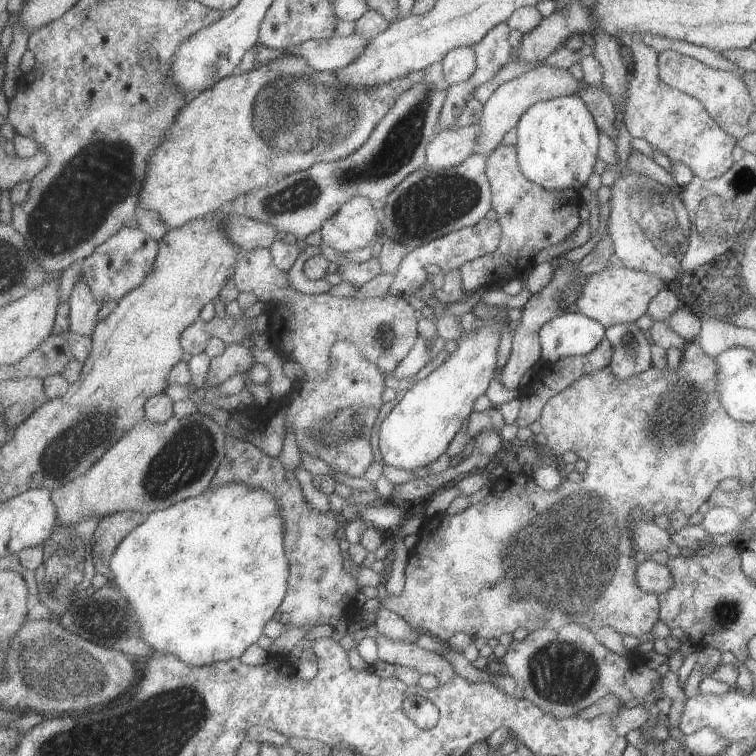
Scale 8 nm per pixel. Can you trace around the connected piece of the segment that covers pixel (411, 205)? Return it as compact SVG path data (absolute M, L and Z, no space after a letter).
M475 152L468 159L465 159L465 162L458 164L454 167L449 167L446 169L434 169L429 166L423 166L419 170L410 174L386 199L386 204L383 212L381 212L381 222L380 230L385 235L384 239L391 237L397 240L400 240L403 244L406 244L411 250L415 250L420 246L423 246L427 243L433 242L437 239L441 239L445 235L451 234L454 231L460 231L461 229L475 226L478 222L481 222L487 216L487 212L493 209L493 191L492 191L492 181L488 177L488 156L484 155L481 152Z

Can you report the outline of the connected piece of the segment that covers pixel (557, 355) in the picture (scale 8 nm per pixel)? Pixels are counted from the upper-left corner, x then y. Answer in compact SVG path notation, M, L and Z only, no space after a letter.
M579 312L554 316L539 329L541 361L552 363L554 360L573 355L584 355L593 350L604 337L605 327L596 320Z

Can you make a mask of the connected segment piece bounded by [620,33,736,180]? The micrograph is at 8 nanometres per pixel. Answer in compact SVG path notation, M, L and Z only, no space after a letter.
M620 33L621 44L632 51L632 79L626 88L623 122L632 138L643 138L670 161L684 164L703 180L721 176L733 163L731 150L735 139L723 132L707 114L705 107L692 96L667 86L658 79L658 53L644 45L639 35Z

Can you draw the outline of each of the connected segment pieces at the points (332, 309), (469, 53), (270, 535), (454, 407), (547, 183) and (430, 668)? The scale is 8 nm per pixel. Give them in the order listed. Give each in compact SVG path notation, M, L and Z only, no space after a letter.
M271 247L256 248L243 254L236 268L234 276L235 284L241 293L253 293L258 300L269 305L271 326L268 336L275 348L287 359L300 364L305 378L325 381L331 371L331 360L328 352L331 346L340 340L354 342L362 352L365 359L376 364L384 373L392 374L397 364L409 354L409 350L415 346L417 338L421 336L419 313L411 306L406 297L398 297L391 292L384 297L367 297L359 299L355 297L340 297L333 293L319 293L310 295L294 289L289 284L289 274L281 270L274 261Z
M461 47L451 51L444 59L444 77L450 86L467 82L478 67L475 47Z
M231 483L214 488L212 491L205 491L201 496L185 499L165 510L147 516L147 520L132 530L115 551L110 564L114 572L114 580L111 583L117 585L122 593L125 592L127 600L137 608L137 614L141 618L143 636L153 646L153 650L163 652L163 654L175 654L181 660L195 666L240 658L253 643L263 636L267 622L275 616L277 610L280 610L280 606L288 595L291 571L290 560L285 548L285 525L282 506L269 491L251 487L247 483Z
M495 311L493 318L484 317L481 329L476 329L458 341L457 349L445 360L439 368L430 374L422 374L417 382L411 385L404 397L396 404L390 413L380 424L379 449L381 450L385 465L391 465L396 469L416 471L433 464L437 458L448 452L449 445L463 428L465 418L473 412L475 399L486 394L492 383L493 372L497 370L497 350L501 344L501 330L507 324L501 326L495 321L498 312Z
M578 94L536 102L521 115L517 128L521 172L546 191L576 191L585 186L597 162L599 133Z
M372 632L377 642L377 658L389 664L413 668L422 674L433 674L443 686L454 679L458 672L447 657L421 648L417 643L393 642L387 636Z

